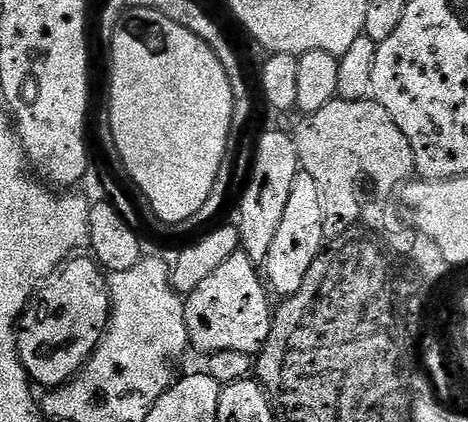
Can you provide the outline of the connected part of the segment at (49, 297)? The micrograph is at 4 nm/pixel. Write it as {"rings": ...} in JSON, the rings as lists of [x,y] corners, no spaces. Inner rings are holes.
{"rings":[[[76,256],[64,263],[38,289],[17,329],[17,354],[29,378],[44,388],[68,382],[84,366],[104,337],[111,321],[107,277],[91,257]]]}

